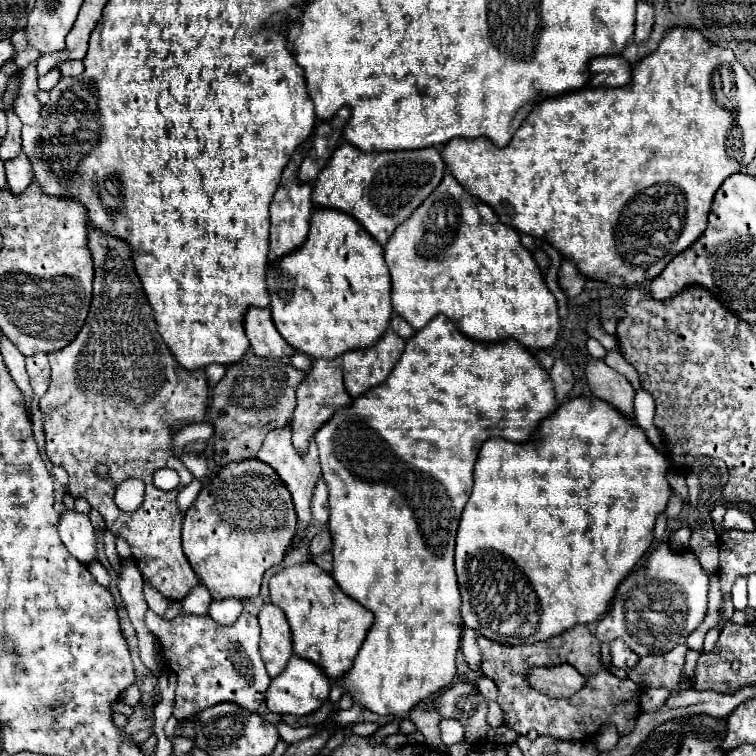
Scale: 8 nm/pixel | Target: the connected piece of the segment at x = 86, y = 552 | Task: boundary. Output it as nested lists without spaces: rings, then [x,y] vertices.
[[[64,511],[58,521],[58,535],[66,549],[80,561],[80,563],[90,563],[98,557],[96,551],[96,535],[94,527],[88,519],[86,513],[78,511]]]

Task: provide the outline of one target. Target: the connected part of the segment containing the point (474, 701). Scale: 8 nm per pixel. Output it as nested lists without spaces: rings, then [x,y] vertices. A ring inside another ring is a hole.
[[[456,683],[448,687],[440,695],[436,695],[432,705],[436,707],[440,717],[456,719],[462,723],[468,743],[478,743],[486,737],[486,699],[472,683]]]

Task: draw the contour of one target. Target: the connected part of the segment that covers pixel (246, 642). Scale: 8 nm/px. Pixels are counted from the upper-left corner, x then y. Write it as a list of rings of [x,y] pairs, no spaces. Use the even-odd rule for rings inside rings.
[[[152,611],[146,613],[144,621],[146,627],[158,637],[164,659],[178,677],[174,705],[176,719],[186,719],[220,701],[232,701],[248,711],[258,711],[270,677],[260,659],[260,627],[254,615],[244,611],[230,627],[218,625],[208,615],[178,615],[172,621],[164,621]]]

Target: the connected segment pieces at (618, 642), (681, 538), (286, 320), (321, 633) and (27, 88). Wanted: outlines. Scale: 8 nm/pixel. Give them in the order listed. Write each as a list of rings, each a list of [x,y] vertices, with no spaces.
[[[614,639],[610,643],[610,655],[612,655],[612,663],[616,667],[634,667],[638,663],[638,655],[622,641],[622,639]]]
[[[682,527],[682,529],[678,529],[670,537],[670,547],[672,549],[686,549],[688,547],[688,539],[690,539],[690,529],[688,527]]]
[[[314,207],[310,219],[310,231],[302,247],[290,251],[288,255],[268,263],[266,267],[266,283],[270,293],[270,311],[272,321],[280,335],[298,351],[312,359],[334,359],[350,349],[362,349],[374,345],[380,335],[388,329],[392,317],[390,303],[390,273],[386,261],[382,257],[382,247],[352,219],[350,215],[336,211]]]
[[[300,563],[286,567],[270,579],[270,599],[286,613],[292,629],[294,653],[322,667],[322,671],[336,679],[350,671],[354,657],[374,623],[374,613],[350,599],[336,587],[330,573],[322,571],[316,563]]]
[[[36,63],[24,69],[20,95],[14,101],[14,111],[26,125],[36,125],[40,119],[42,103],[38,101],[38,79],[36,79]]]

